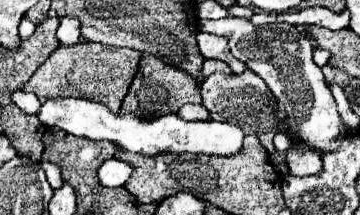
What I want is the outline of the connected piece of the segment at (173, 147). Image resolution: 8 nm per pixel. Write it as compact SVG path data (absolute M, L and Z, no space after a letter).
M54 97L48 99L40 111L38 119L46 127L58 127L70 135L86 137L92 141L112 141L116 145L122 145L128 151L142 153L142 155L158 155L158 153L206 153L206 155L234 155L242 149L244 133L240 127L230 123L220 123L214 119L208 121L184 121L176 113L168 113L156 119L140 119L138 115L114 115L106 105L86 101L86 99L74 99L74 97Z

